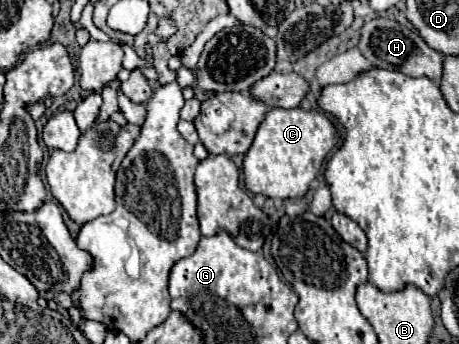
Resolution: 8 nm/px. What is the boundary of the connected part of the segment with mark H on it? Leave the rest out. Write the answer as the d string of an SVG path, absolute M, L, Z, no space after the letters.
M379 16L373 18L369 22L363 24L361 28L361 40L359 40L359 52L375 66L379 68L387 68L387 70L397 70L403 72L407 76L419 78L419 76L427 76L433 82L441 80L441 72L443 72L443 54L439 50L433 50L425 44L425 40L421 38L421 34L417 34L417 30L407 28L403 24L399 24L397 20Z

